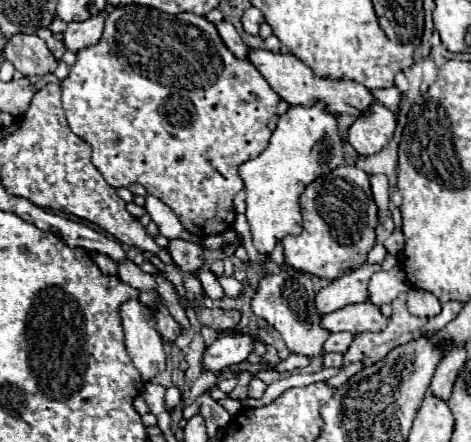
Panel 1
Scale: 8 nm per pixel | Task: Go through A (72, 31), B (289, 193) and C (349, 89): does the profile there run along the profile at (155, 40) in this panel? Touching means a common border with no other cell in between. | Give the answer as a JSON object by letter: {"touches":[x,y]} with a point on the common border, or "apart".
{"A":{"touches":[100,36]},"B":{"touches":[251,159]},"C":{"touches":[265,79]}}

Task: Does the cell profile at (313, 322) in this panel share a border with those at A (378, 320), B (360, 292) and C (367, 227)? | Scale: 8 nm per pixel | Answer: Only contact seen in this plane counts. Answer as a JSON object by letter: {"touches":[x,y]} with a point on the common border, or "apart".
{"A":{"touches":[322,326]},"B":{"touches":[316,306]},"C":{"touches":[298,270]}}

